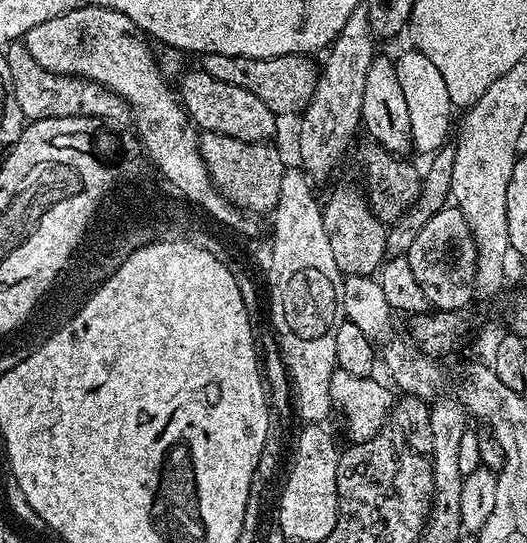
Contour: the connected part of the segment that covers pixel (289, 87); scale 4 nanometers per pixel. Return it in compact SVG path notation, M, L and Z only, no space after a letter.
M208 53L207 55L202 55L200 61L201 70L208 72L212 77L216 77L216 81L225 81L228 85L237 85L240 89L248 89L248 93L253 93L255 97L260 97L260 101L264 101L264 105L268 105L268 109L272 109L275 115L279 117L285 117L290 113L299 114L303 112L304 108L309 104L311 97L313 97L313 91L315 83L319 77L319 68L315 65L314 59L308 55L285 55L284 57L236 57L235 55L221 55L220 53Z

